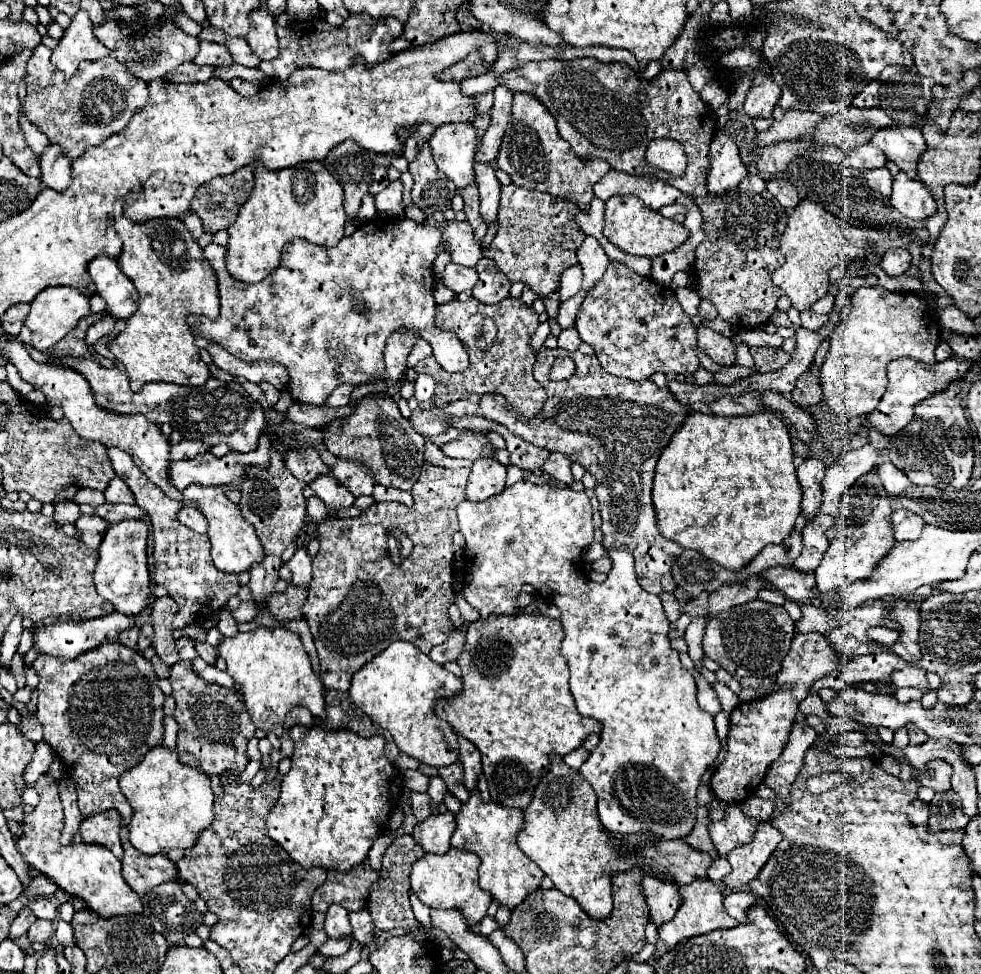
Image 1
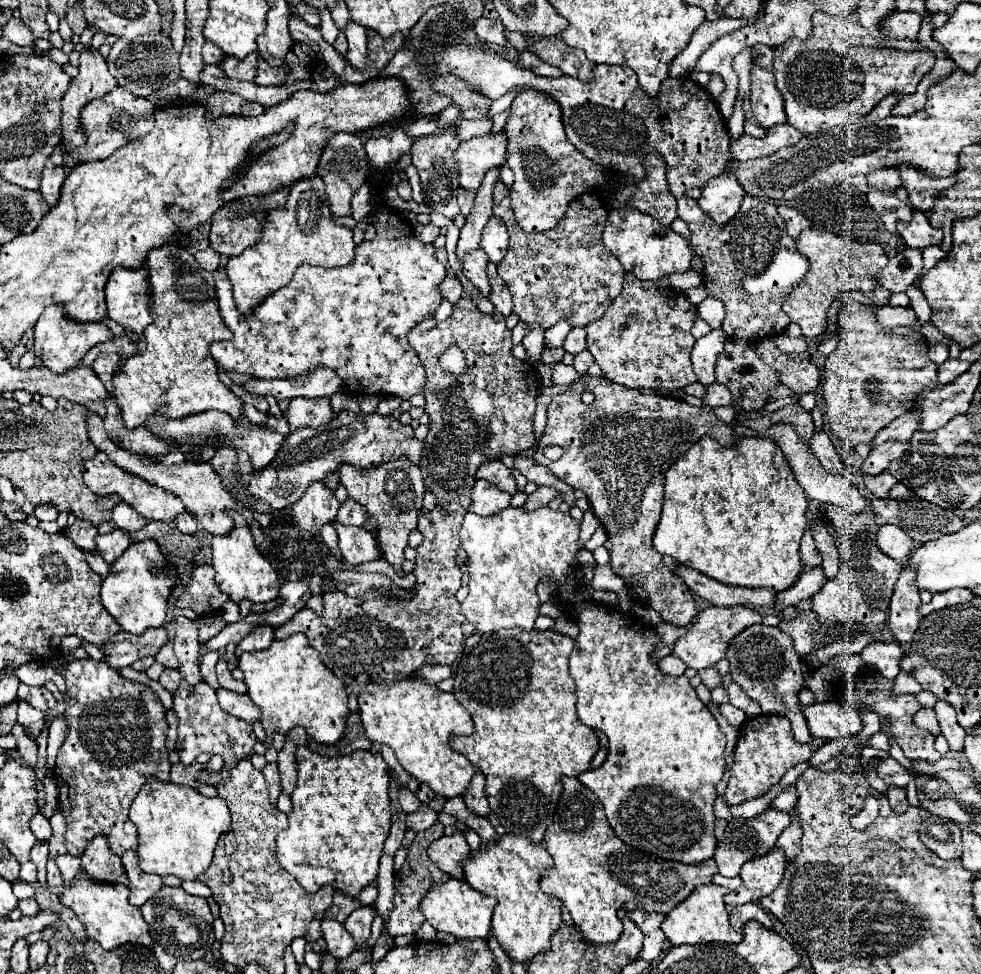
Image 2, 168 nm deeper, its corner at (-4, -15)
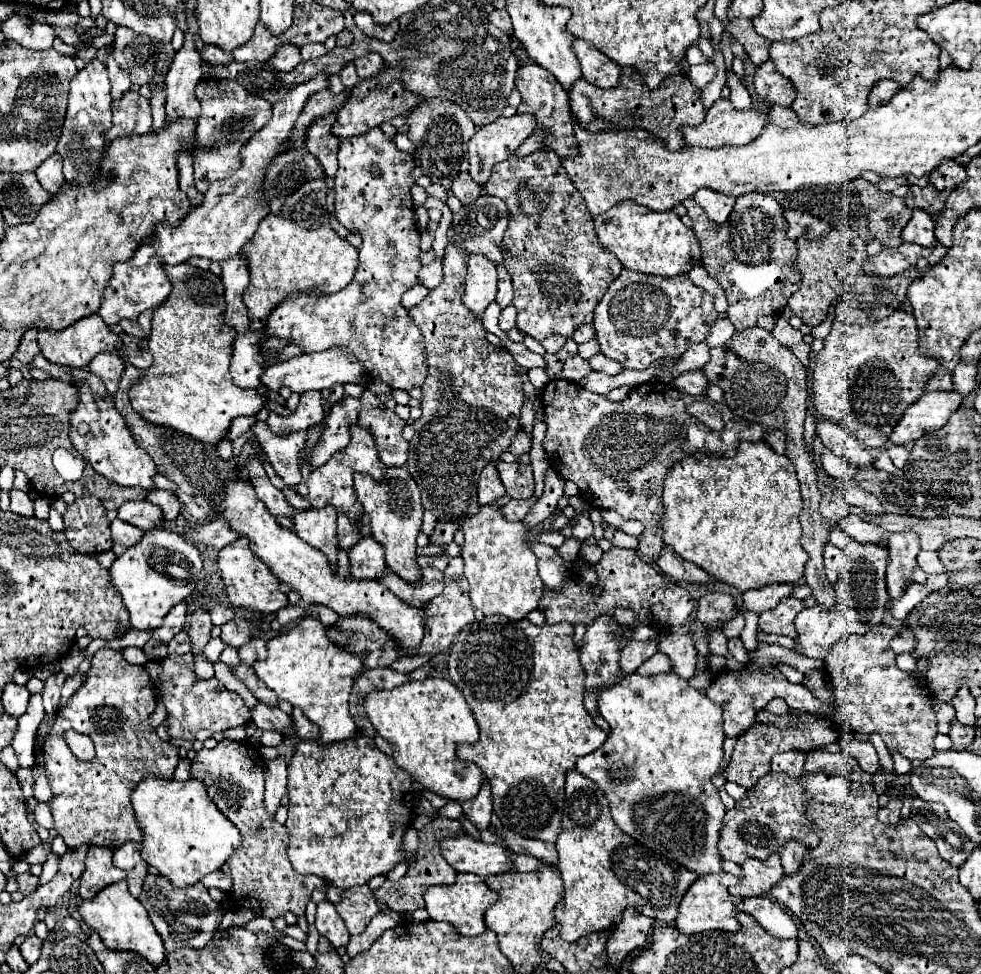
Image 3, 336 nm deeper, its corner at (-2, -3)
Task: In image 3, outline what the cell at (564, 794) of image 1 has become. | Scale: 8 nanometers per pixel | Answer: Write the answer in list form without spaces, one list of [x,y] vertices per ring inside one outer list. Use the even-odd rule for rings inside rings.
[[[577,770],[567,772],[563,820],[555,844],[563,878],[563,898],[555,908],[555,916],[561,924],[561,938],[567,942],[615,926],[627,906],[659,922],[673,924],[681,898],[699,878],[697,872],[649,850],[619,830],[609,814],[603,790]]]

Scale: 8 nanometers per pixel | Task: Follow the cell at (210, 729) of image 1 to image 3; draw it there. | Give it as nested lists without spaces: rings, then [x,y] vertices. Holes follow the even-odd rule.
[[[169,654],[163,660],[163,674],[157,680],[157,694],[163,698],[167,706],[169,720],[169,736],[195,742],[197,728],[207,728],[213,732],[225,732],[233,726],[245,726],[249,722],[249,708],[243,698],[235,692],[225,690],[225,686],[217,680],[195,680],[193,672],[193,656],[189,654]]]

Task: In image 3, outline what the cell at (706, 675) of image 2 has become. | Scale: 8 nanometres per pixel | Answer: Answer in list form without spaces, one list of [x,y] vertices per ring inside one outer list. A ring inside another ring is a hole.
[[[721,628],[717,630],[717,634],[713,634],[711,638],[709,638],[709,654],[711,656],[725,656],[727,654],[727,638],[723,636],[723,632],[721,632]]]

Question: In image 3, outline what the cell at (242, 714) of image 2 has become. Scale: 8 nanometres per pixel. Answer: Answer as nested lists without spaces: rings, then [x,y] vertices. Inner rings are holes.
[[[257,702],[253,706],[251,718],[257,724],[257,728],[279,730],[281,734],[285,734],[285,728],[289,728],[289,724],[293,724],[293,720],[285,712],[281,712],[277,706],[267,706],[263,702]]]

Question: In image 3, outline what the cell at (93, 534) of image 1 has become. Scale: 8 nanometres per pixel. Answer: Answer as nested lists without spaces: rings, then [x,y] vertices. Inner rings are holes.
[[[113,520],[109,524],[111,528],[111,536],[113,536],[113,552],[115,556],[121,556],[125,552],[125,548],[137,544],[137,540],[143,536],[141,528],[133,528],[131,524],[125,524],[123,520]]]

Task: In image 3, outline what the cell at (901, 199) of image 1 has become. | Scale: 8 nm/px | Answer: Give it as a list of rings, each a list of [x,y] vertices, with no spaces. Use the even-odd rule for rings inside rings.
[[[913,210],[913,218],[903,228],[901,238],[903,242],[915,242],[921,246],[937,244],[937,238],[933,234],[933,218],[925,210]]]

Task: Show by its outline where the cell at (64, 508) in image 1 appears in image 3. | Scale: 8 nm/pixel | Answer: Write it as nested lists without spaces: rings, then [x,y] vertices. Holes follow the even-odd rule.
[[[85,496],[77,498],[63,514],[65,536],[77,552],[101,554],[111,550],[111,532],[107,512],[101,508],[99,498]]]

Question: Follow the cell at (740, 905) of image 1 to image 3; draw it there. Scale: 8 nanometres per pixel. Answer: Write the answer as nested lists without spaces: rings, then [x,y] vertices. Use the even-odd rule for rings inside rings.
[[[767,896],[743,898],[735,904],[735,910],[751,914],[761,924],[761,928],[777,938],[797,938],[797,926],[791,916]]]

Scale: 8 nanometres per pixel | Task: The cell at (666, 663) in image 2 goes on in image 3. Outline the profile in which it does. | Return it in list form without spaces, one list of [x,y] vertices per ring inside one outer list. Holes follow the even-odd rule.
[[[663,652],[653,654],[649,660],[645,660],[637,668],[637,672],[643,676],[651,676],[651,674],[659,674],[659,672],[671,672],[671,670],[673,670],[673,664],[671,664],[669,656],[663,656]]]

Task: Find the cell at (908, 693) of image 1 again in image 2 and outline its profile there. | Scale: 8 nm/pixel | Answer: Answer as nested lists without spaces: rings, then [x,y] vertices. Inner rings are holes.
[[[921,708],[919,712],[917,712],[917,720],[915,720],[915,724],[921,728],[925,728],[925,730],[929,730],[931,734],[935,734],[935,736],[939,736],[941,734],[941,730],[939,730],[939,722],[937,722],[937,718],[935,718],[935,710],[927,710],[927,708]]]

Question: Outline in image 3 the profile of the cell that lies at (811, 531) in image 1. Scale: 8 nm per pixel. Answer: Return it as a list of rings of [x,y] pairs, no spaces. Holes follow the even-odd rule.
[[[769,584],[765,588],[757,588],[757,590],[747,590],[743,594],[743,610],[751,610],[751,612],[765,612],[771,610],[779,604],[779,600],[787,598],[793,594],[793,588],[799,584]]]

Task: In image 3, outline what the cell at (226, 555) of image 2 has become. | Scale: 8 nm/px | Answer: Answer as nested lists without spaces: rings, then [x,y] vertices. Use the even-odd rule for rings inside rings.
[[[245,536],[237,538],[235,542],[219,550],[217,566],[221,572],[229,602],[233,606],[243,606],[255,612],[277,612],[279,608],[287,606],[287,596],[279,590],[279,578],[273,576],[273,572],[269,572],[269,568],[259,556],[253,556],[253,552],[249,550],[249,540],[245,540]]]

